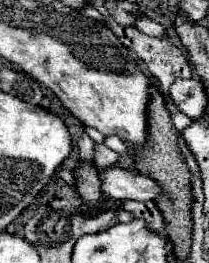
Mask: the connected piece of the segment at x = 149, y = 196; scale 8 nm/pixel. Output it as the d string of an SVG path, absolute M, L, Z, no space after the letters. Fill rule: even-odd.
M112 166L104 172L102 192L116 200L156 200L162 196L160 184L144 174L132 174L118 166Z

